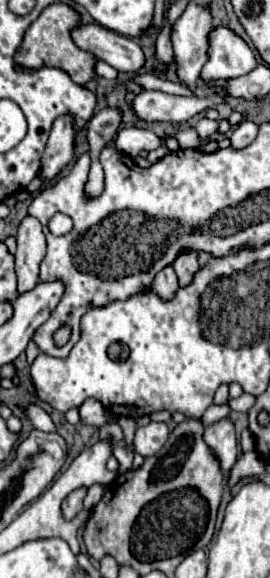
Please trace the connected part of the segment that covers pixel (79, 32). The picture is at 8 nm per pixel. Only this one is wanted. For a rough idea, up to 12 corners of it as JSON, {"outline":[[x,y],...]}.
{"outline":[[97,23],[71,35],[117,71],[137,73],[145,55],[135,41]]}

